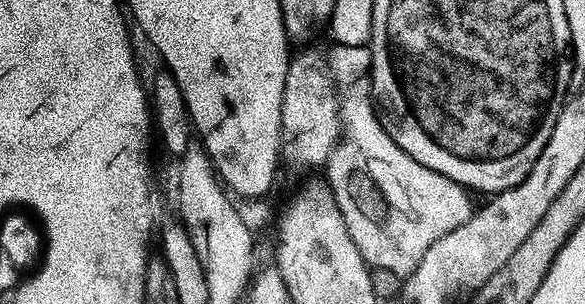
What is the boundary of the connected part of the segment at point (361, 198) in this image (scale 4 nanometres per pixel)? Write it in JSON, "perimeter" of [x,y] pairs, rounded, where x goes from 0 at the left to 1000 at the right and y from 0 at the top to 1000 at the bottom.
{"perimeter":[[[571,145],[561,171],[561,234],[578,322],[578,388],[581,457],[564,507],[554,569],[564,589],[562,628],[591,734],[595,770],[632,882],[670,888],[670,901],[689,914],[711,888],[725,849],[725,822],[745,796],[766,757],[776,757],[803,711],[805,648],[790,609],[773,599],[759,572],[718,546],[704,507],[684,493],[674,457],[656,428],[646,385],[639,378],[639,332],[632,322],[632,164],[626,151]]]}

